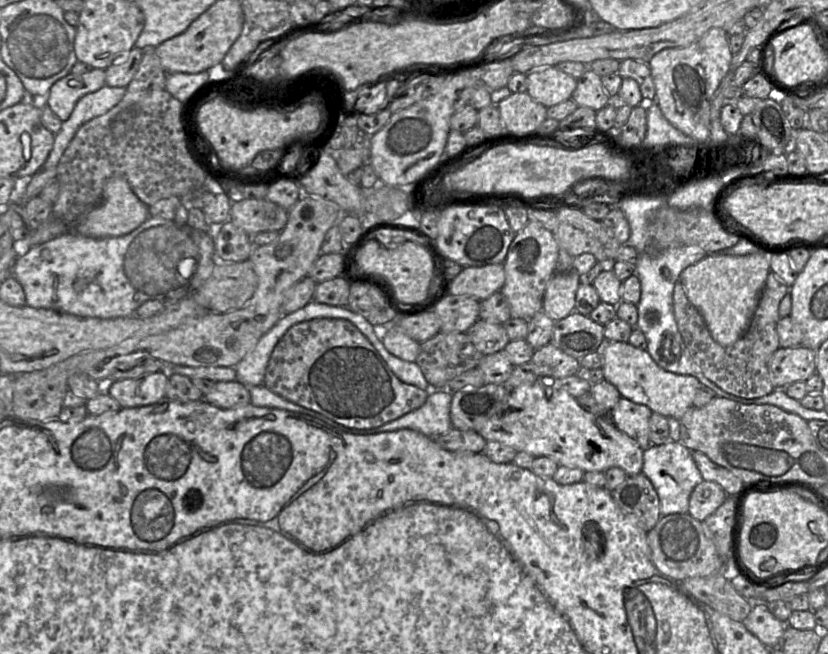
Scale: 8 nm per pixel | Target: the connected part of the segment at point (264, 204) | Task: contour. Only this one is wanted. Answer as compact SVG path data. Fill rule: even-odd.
M244 199L233 202L230 220L249 235L281 232L287 223L288 211L268 199Z

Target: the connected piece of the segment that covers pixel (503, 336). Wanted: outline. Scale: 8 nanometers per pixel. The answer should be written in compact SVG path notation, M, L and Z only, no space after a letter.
M478 319L465 333L483 355L501 351L510 342L502 324L482 319Z

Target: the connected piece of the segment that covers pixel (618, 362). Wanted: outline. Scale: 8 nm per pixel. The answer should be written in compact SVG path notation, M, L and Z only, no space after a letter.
M606 341L600 350L604 362L604 380L614 385L621 397L634 403L646 405L653 412L680 420L693 406L701 382L692 375L678 375L659 367L647 350L639 349L629 342Z

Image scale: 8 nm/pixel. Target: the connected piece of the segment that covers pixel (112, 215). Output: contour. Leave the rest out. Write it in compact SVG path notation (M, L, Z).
M112 177L105 186L103 201L94 207L69 232L91 238L118 237L131 233L150 217L149 206L142 202L124 177Z

